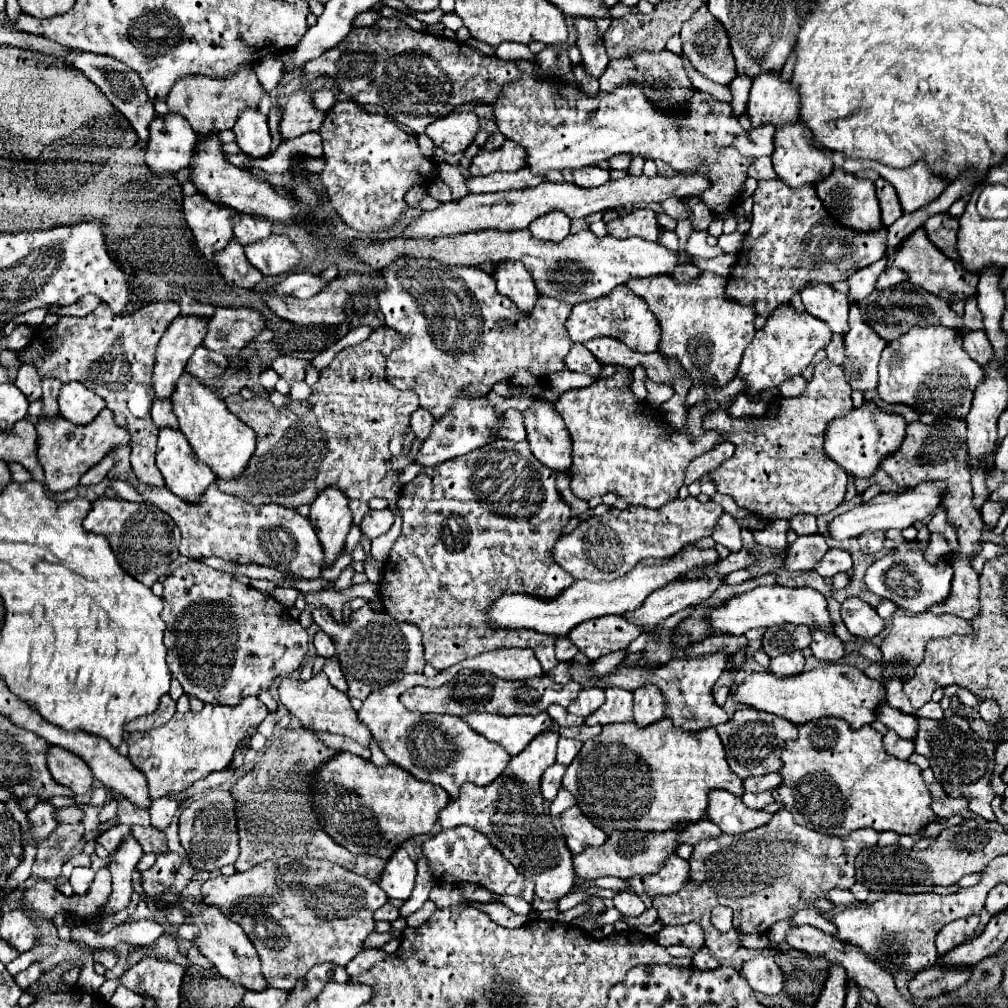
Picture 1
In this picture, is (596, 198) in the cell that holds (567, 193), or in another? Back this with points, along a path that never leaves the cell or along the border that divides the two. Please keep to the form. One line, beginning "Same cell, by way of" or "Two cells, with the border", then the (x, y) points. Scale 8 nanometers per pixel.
Same cell, by way of (581, 197)

